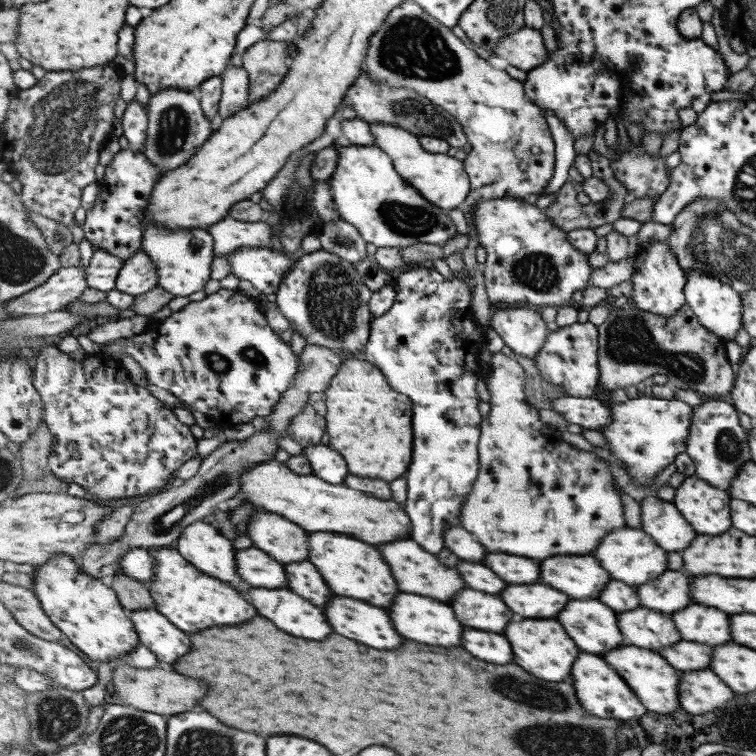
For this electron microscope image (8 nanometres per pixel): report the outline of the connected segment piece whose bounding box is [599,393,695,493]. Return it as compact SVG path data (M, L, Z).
M648 393L636 399L624 399L620 403L609 401L603 403L612 410L612 421L599 431L608 440L610 452L628 466L628 474L634 478L634 484L641 486L647 493L646 486L651 484L651 480L659 472L663 472L669 464L673 464L681 452L686 452L691 428L693 428L695 406L690 406L687 402L675 398L670 400L656 398Z

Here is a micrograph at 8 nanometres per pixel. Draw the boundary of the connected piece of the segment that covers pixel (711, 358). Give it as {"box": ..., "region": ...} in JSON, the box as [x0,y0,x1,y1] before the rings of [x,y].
{"box":[599,303,735,399],"region":[[[685,303],[674,317],[644,311],[637,306],[611,308],[599,326],[599,364],[604,390],[639,384],[657,373],[668,376],[669,384],[694,390],[711,398],[726,399],[734,390],[735,368],[728,356],[728,342],[709,332],[694,309]]]}

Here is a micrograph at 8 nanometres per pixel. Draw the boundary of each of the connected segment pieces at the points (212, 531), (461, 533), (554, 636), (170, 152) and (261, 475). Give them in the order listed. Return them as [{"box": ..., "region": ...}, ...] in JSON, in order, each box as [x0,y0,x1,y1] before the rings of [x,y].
[{"box":[174,520,253,595],"region":[[[211,520],[197,521],[183,529],[181,538],[175,542],[174,548],[183,554],[195,567],[209,576],[219,578],[223,582],[236,586],[243,594],[247,595],[253,588],[241,575],[239,575],[239,550],[235,549],[233,541],[225,538],[218,531],[218,527]]]},{"box":[446,525,487,562],"region":[[[461,525],[450,526],[446,530],[446,548],[458,558],[467,562],[483,562],[487,548]]]},{"box":[504,618,579,683],"region":[[[517,618],[504,630],[514,652],[514,662],[527,668],[527,672],[553,683],[565,683],[574,678],[574,664],[579,648],[563,625],[557,620],[525,620]]]},{"box":[144,88,215,174],"region":[[[167,88],[165,92],[157,92],[148,103],[148,118],[149,134],[147,134],[147,137],[149,138],[145,142],[144,153],[163,174],[185,166],[186,162],[189,162],[215,133],[211,128],[211,118],[203,113],[201,98],[196,93],[185,92],[185,90]]]},{"box":[240,459,414,547],"region":[[[273,459],[256,464],[242,474],[240,484],[242,484],[241,498],[248,500],[255,506],[266,508],[269,512],[287,517],[287,520],[302,526],[310,533],[340,532],[341,534],[349,534],[355,539],[366,541],[376,547],[381,546],[381,544],[393,544],[393,540],[397,541],[399,538],[411,540],[414,535],[411,517],[407,514],[403,503],[398,503],[393,499],[381,500],[381,498],[371,496],[369,493],[357,492],[345,484],[335,486],[335,484],[331,484],[315,474],[300,475],[293,472],[286,462]]]}]

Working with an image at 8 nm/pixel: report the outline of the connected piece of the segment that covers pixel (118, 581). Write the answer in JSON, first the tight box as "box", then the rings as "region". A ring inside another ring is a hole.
{"box":[112,574,157,612],"region":[[[115,574],[112,579],[112,586],[122,602],[123,609],[127,612],[137,612],[137,610],[157,610],[157,603],[151,594],[148,586],[136,580],[129,578],[125,574]]]}

